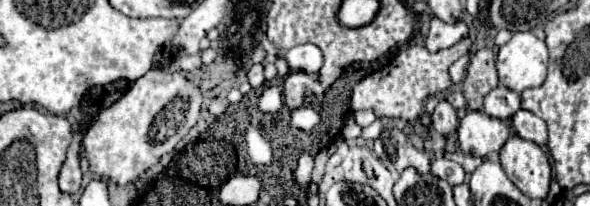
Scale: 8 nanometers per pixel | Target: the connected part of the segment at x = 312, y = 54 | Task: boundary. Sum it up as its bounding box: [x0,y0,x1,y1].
[284,43,324,73]

